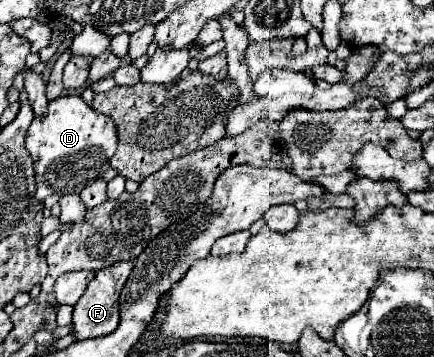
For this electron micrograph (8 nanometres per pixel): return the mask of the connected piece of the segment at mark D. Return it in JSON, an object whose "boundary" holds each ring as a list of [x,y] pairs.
{"boundary":[[[62,95],[50,101],[44,119],[34,119],[26,149],[32,155],[36,171],[36,197],[44,201],[48,195],[80,193],[86,187],[86,171],[108,171],[110,159],[116,151],[116,125],[108,115],[94,111],[80,95]]]}

